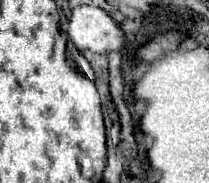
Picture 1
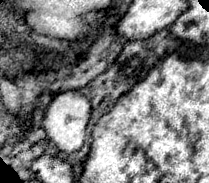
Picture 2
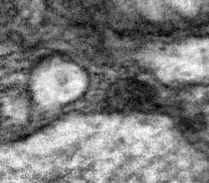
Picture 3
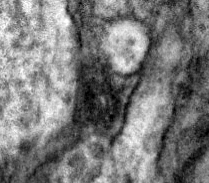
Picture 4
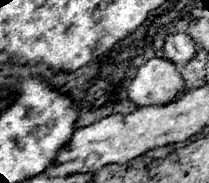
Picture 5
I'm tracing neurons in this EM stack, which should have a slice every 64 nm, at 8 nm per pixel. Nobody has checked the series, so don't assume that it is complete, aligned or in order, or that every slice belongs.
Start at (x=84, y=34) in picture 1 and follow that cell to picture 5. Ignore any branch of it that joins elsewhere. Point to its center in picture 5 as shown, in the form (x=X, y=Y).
(x=158, y=82)

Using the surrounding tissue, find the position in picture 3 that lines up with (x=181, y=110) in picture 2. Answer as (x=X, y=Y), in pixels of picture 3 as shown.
(x=148, y=157)

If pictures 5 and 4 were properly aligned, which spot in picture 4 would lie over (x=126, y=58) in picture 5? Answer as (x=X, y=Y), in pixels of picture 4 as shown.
(x=91, y=54)

